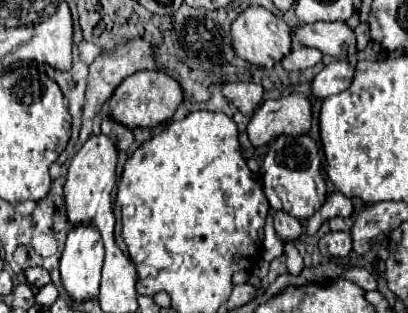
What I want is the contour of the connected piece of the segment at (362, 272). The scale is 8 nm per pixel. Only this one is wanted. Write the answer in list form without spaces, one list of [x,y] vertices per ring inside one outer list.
[[[350,267],[344,271],[344,279],[356,283],[364,291],[374,291],[376,289],[376,279],[364,269],[364,267]]]

